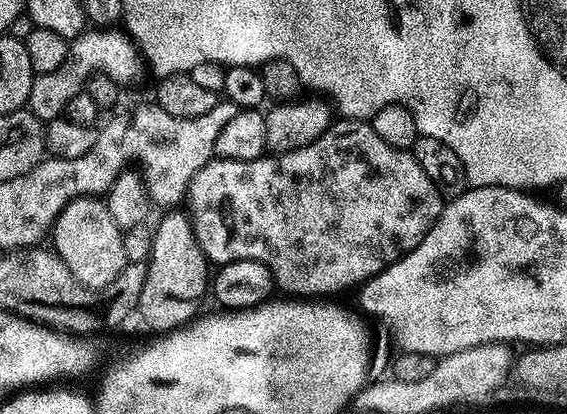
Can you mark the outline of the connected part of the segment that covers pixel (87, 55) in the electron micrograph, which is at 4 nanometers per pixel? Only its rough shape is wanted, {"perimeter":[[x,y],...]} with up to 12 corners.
{"perimeter":[[87,29],[60,69],[35,75],[28,109],[49,121],[91,75],[119,85],[144,71],[125,30]]}

